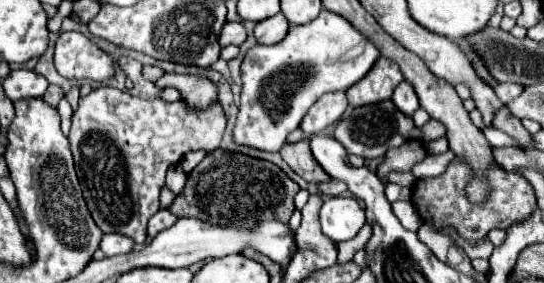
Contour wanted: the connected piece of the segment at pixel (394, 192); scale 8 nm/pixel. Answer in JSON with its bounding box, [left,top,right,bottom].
[385,183,411,203]

